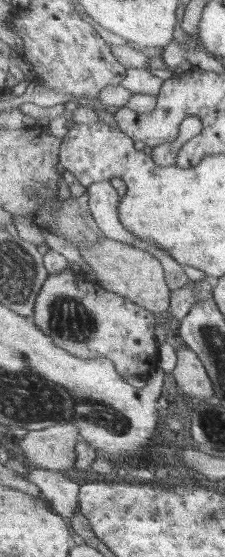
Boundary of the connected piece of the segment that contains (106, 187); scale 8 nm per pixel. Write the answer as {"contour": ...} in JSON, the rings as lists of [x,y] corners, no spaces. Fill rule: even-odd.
{"contour":[[[110,180],[94,182],[87,189],[89,204],[96,221],[106,238],[118,240],[133,246],[143,246],[141,239],[128,231],[119,216],[119,203],[122,196]]]}

